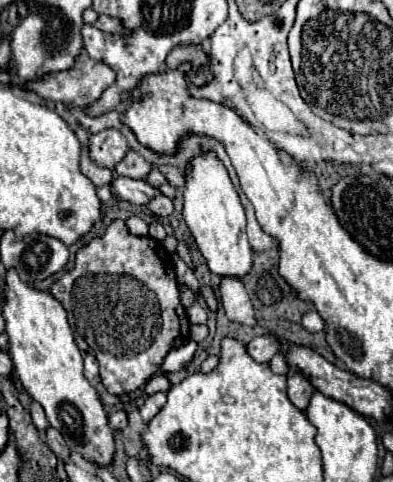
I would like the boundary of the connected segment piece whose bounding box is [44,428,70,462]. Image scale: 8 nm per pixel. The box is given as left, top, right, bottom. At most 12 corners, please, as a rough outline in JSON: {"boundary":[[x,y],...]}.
{"boundary":[[48,428],[44,440],[58,456],[68,462],[70,450],[58,430]]}

